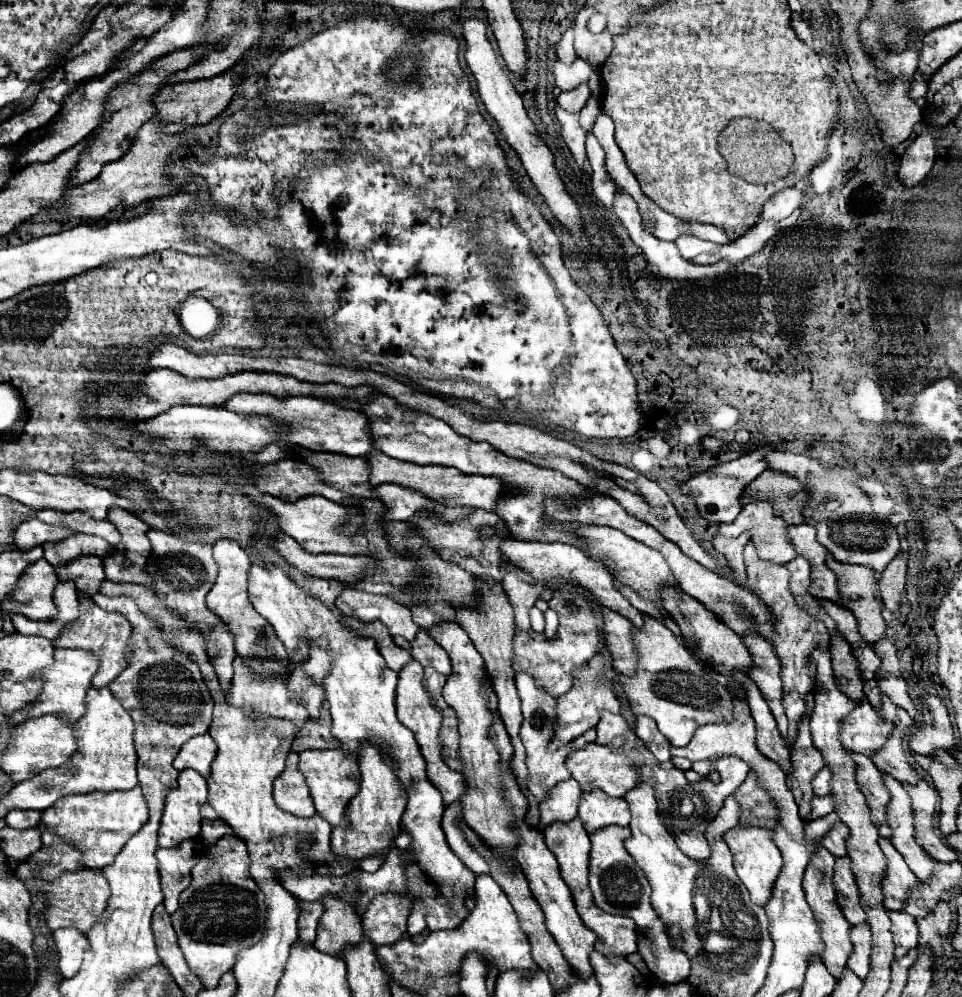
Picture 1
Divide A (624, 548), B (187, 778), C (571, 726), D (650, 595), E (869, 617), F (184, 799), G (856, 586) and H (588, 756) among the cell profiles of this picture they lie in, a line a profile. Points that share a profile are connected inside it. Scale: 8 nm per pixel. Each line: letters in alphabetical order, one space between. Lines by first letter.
A D
B F
C
E G
H

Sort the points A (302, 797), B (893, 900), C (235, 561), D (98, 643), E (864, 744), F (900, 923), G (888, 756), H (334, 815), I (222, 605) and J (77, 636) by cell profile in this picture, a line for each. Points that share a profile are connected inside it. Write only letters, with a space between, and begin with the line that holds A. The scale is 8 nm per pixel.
A
B
C I
D J
E
F
G
H

